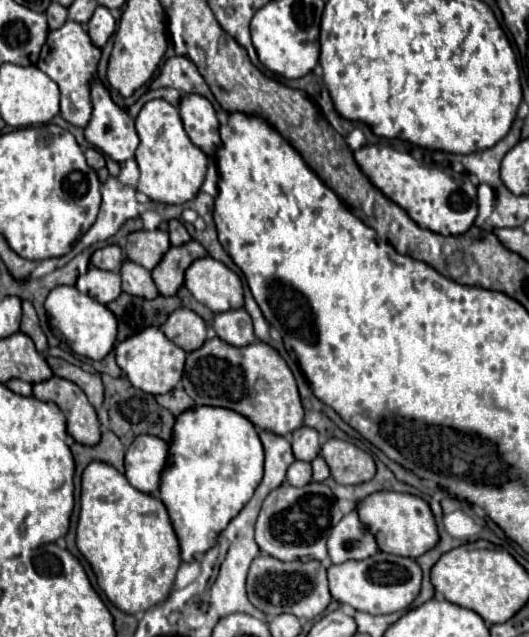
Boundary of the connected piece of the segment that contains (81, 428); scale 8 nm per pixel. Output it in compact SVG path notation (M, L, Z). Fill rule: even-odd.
M54 375L48 381L34 383L32 389L36 399L52 401L60 407L68 421L68 433L76 443L96 445L100 441L96 411L76 383Z

